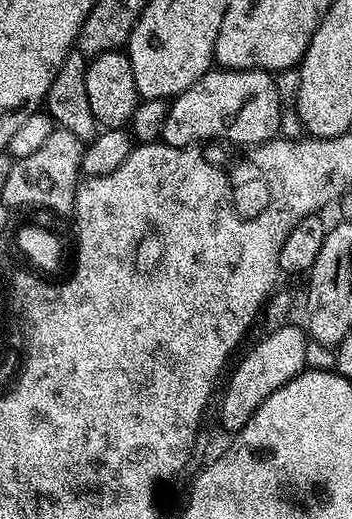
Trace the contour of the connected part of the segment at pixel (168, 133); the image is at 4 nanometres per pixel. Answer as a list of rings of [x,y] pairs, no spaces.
[[[213,68],[207,74],[201,76],[194,84],[190,84],[190,88],[186,88],[181,94],[171,99],[170,105],[167,107],[165,116],[165,124],[162,140],[168,146],[194,146],[197,144],[208,144],[213,140],[223,140],[228,144],[236,144],[232,142],[245,142],[245,147],[251,148],[260,145],[262,142],[271,142],[273,138],[281,133],[280,131],[280,114],[282,111],[282,101],[276,87],[276,79],[269,71],[266,70],[226,70],[223,68]]]

